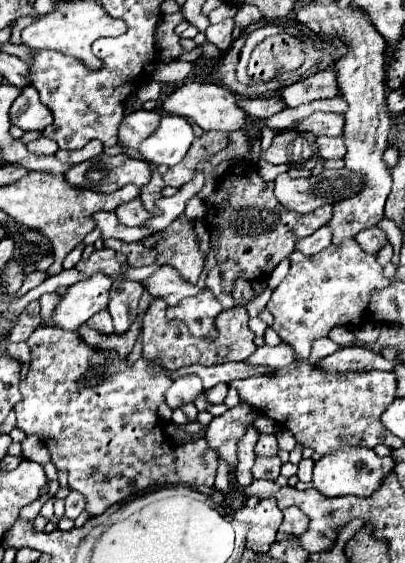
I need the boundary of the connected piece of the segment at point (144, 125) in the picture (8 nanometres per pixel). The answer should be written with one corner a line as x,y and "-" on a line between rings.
137,110
129,116
123,118
119,126
119,142
129,148
137,148
145,138
149,138
161,122
159,112
147,112
147,110

